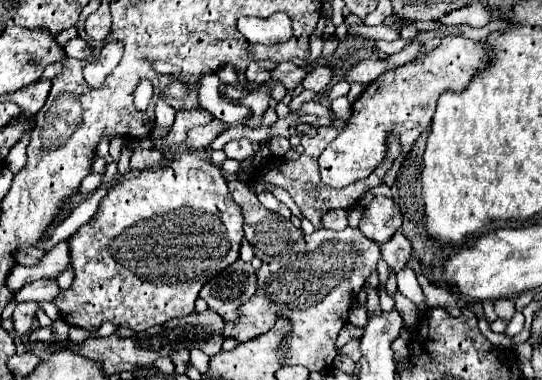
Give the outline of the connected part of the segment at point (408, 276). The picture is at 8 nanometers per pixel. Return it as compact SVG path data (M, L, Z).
M406 266L406 270L402 270L402 274L396 274L396 278L398 278L398 290L400 290L404 296L408 296L416 306L426 300L412 268Z

